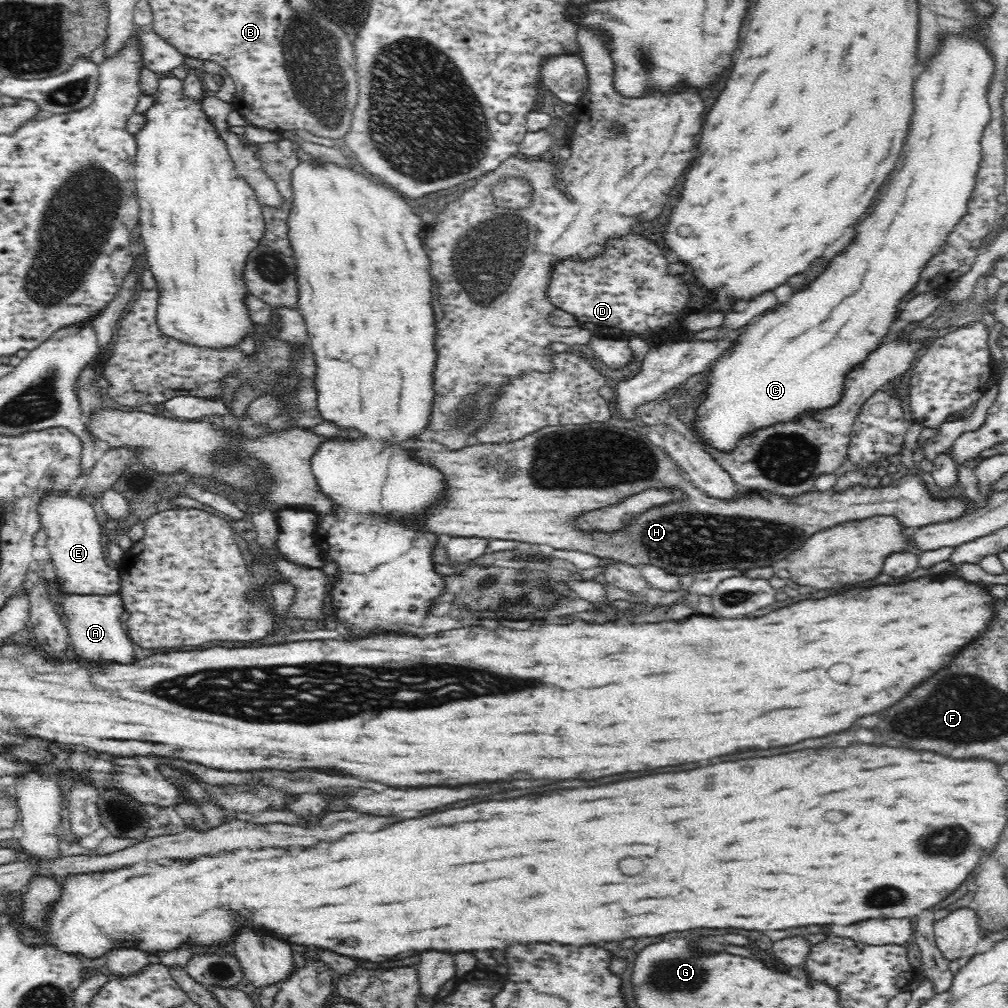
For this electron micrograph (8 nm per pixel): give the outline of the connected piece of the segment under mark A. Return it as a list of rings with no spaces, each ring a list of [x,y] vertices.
[[[50,571],[44,580],[45,594],[57,609],[61,623],[67,632],[68,646],[74,649],[79,657],[94,661],[120,661],[128,663],[134,660],[134,643],[122,629],[120,617],[124,612],[123,602],[116,591],[111,593],[82,595],[61,589],[60,581],[54,571]]]

